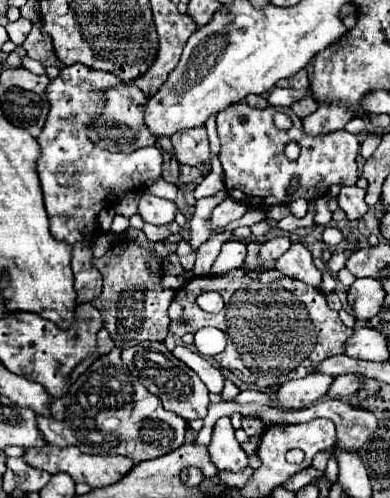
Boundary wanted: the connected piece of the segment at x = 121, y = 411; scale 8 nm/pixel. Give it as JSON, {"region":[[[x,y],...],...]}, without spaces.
{"region":[[[113,348],[109,354],[97,358],[87,368],[87,372],[73,382],[69,396],[63,396],[61,400],[53,402],[53,416],[39,418],[39,428],[47,444],[77,446],[85,454],[123,454],[123,456],[131,456],[135,462],[165,456],[183,444],[187,422],[181,416],[167,412],[161,400],[155,394],[149,394],[149,390],[135,376],[131,376],[131,372],[125,368],[119,356],[121,356],[121,348]]]}

